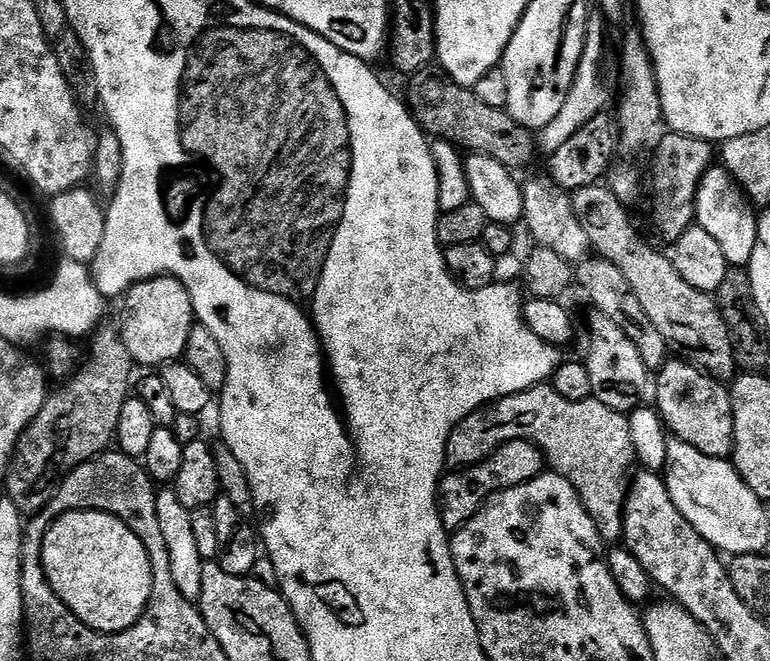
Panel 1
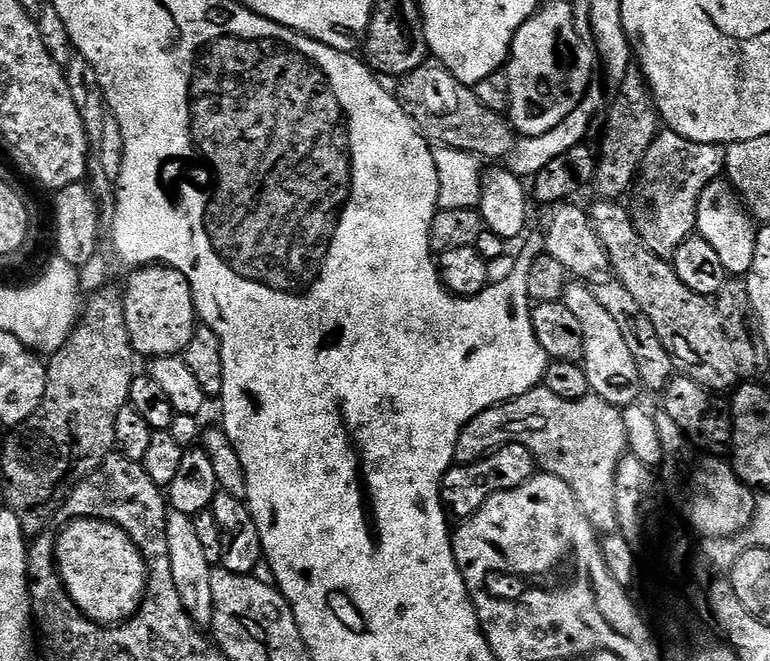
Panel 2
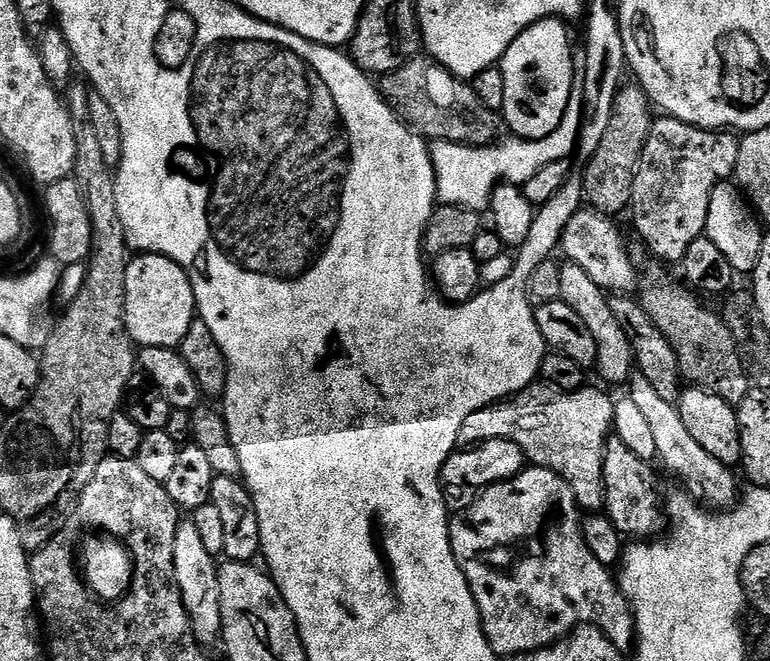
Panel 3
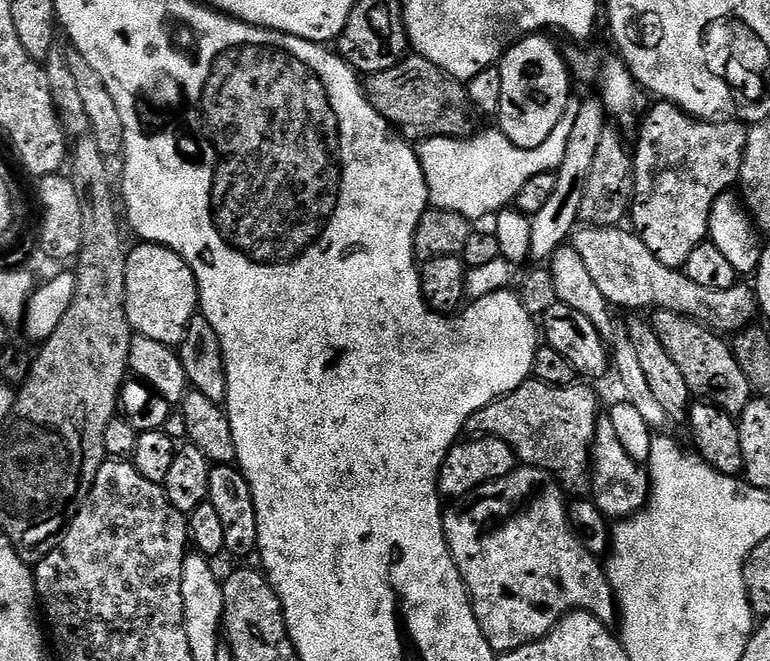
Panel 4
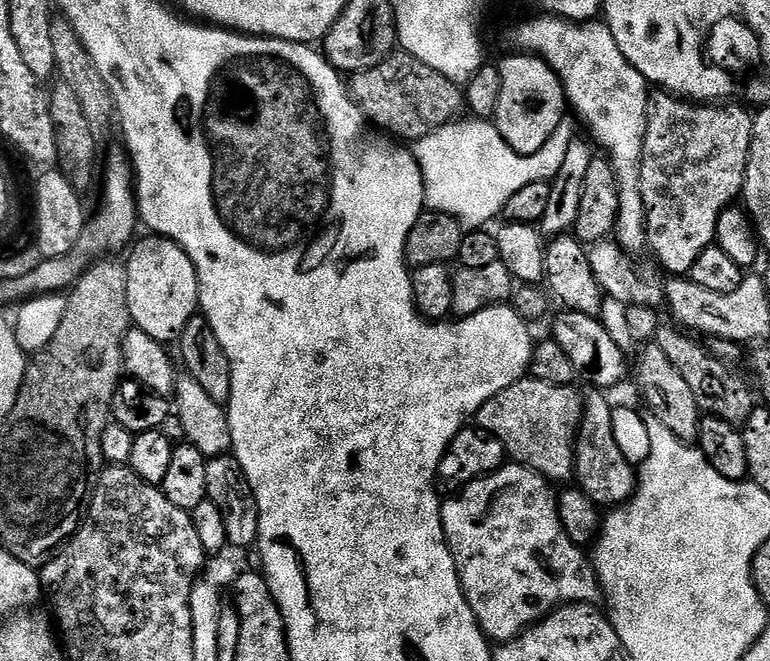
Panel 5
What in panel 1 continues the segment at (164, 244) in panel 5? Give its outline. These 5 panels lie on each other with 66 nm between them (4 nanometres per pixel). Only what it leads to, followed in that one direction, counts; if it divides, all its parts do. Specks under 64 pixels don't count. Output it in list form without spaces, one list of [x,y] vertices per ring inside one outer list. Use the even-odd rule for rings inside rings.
[[[155,276],[138,282],[126,293],[123,300],[122,335],[126,350],[130,350],[133,361],[137,365],[145,364],[148,370],[156,370],[179,361],[197,323],[196,311],[184,283],[177,276]]]

